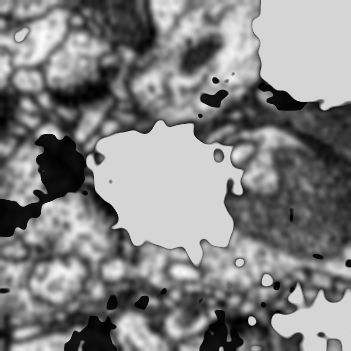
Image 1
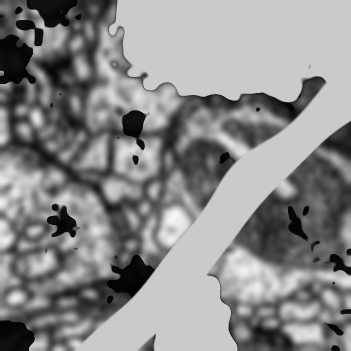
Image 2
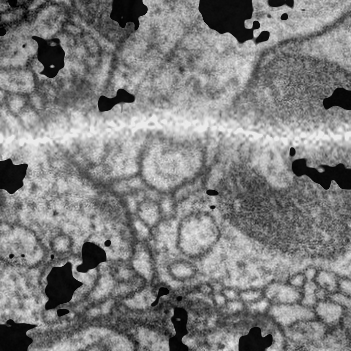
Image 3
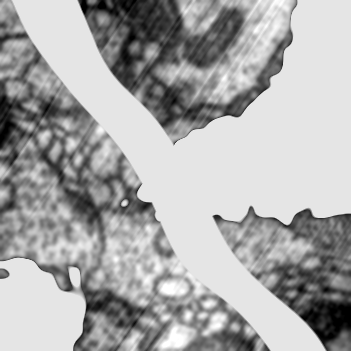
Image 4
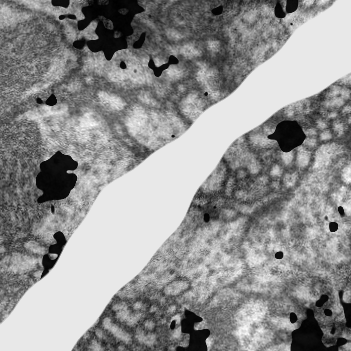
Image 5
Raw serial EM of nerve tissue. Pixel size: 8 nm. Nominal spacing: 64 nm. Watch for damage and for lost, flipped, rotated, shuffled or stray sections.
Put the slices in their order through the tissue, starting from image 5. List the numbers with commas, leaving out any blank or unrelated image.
5, 4, 1, 3, 2

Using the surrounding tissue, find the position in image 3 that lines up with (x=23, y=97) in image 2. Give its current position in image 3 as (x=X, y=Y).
(x=28, y=114)

